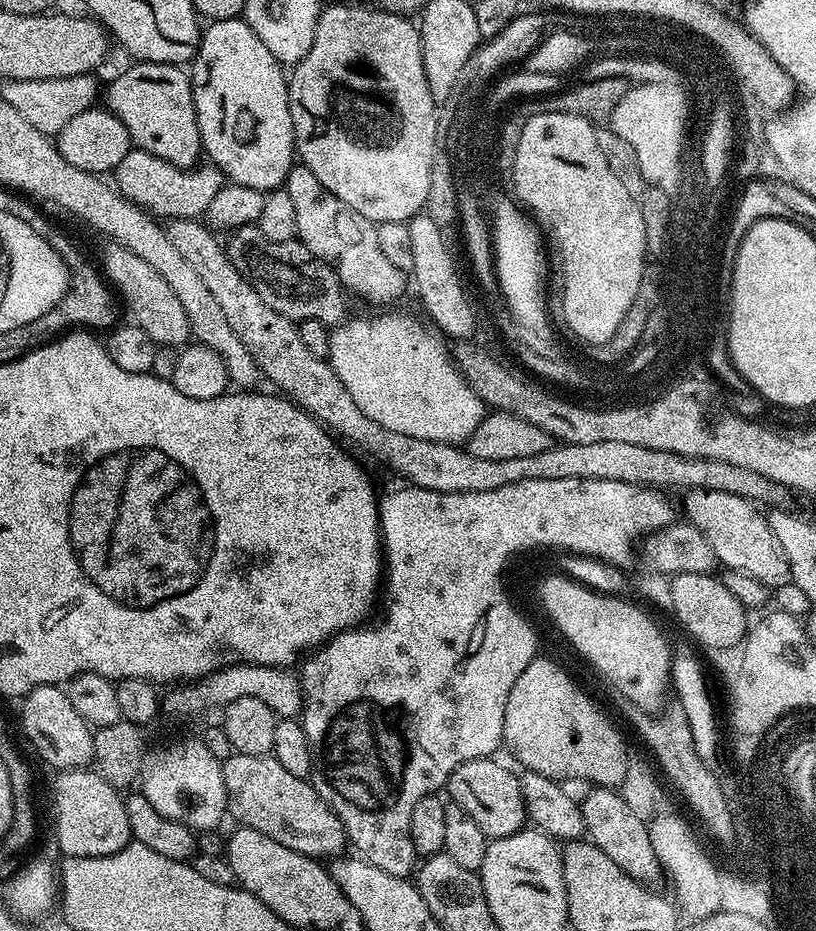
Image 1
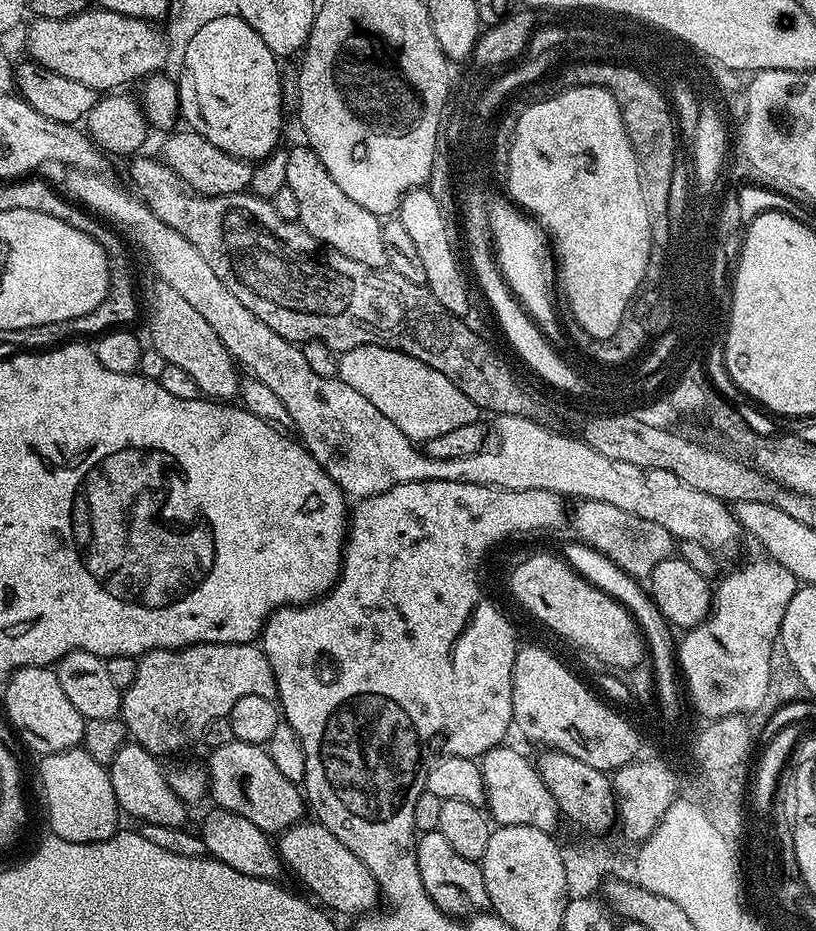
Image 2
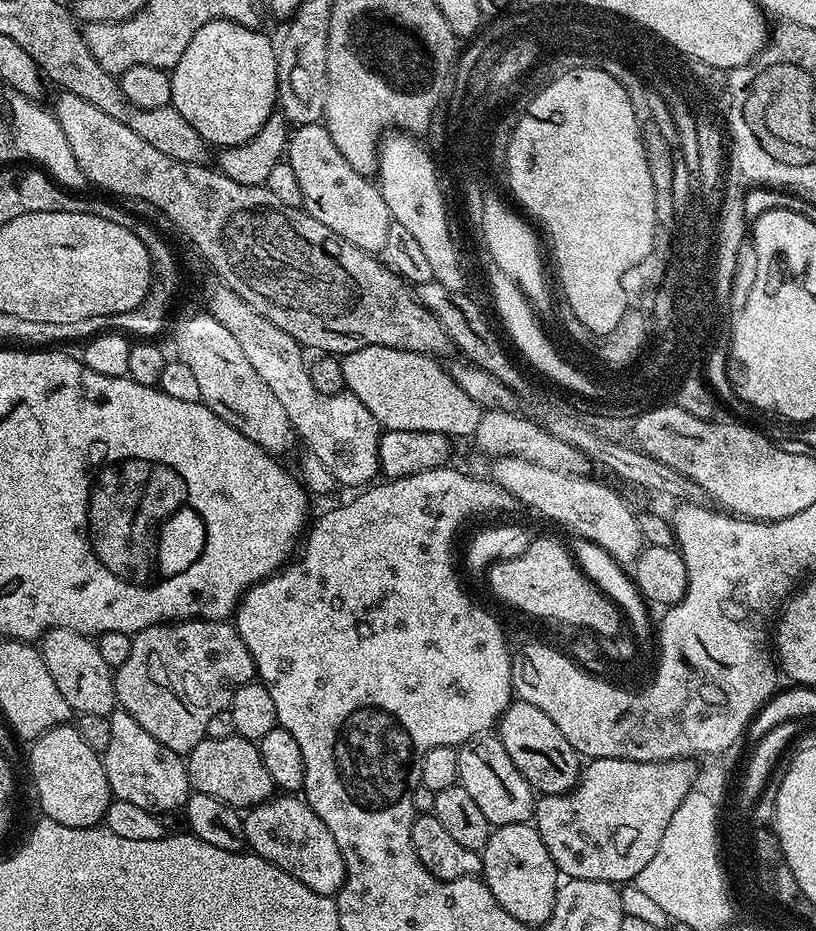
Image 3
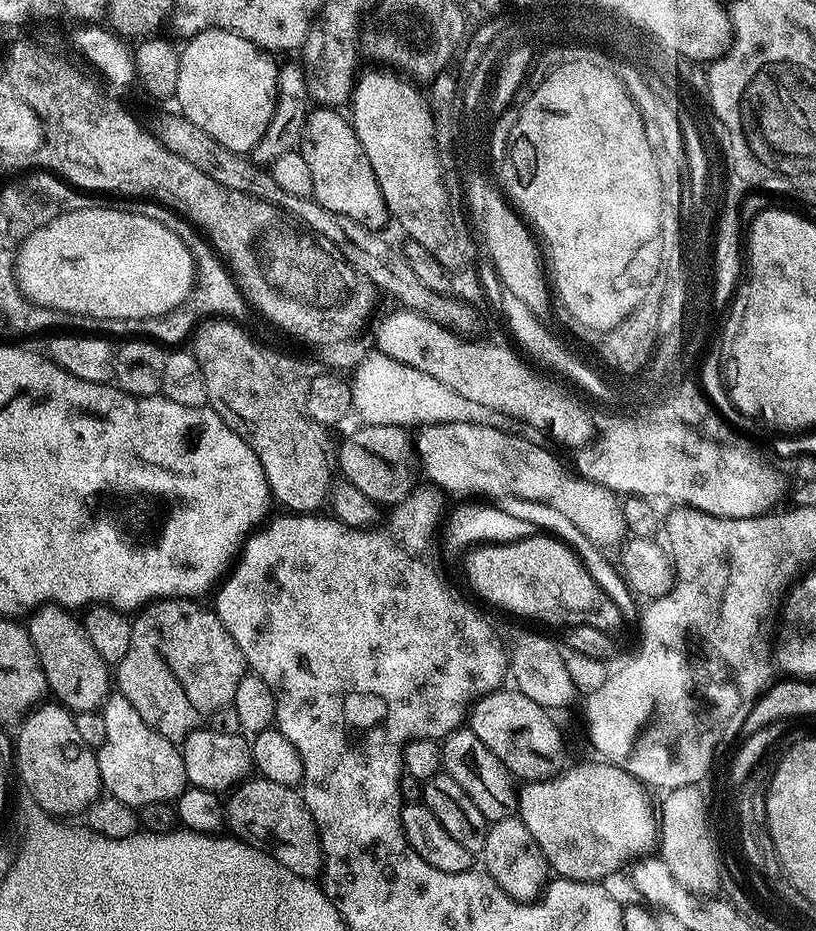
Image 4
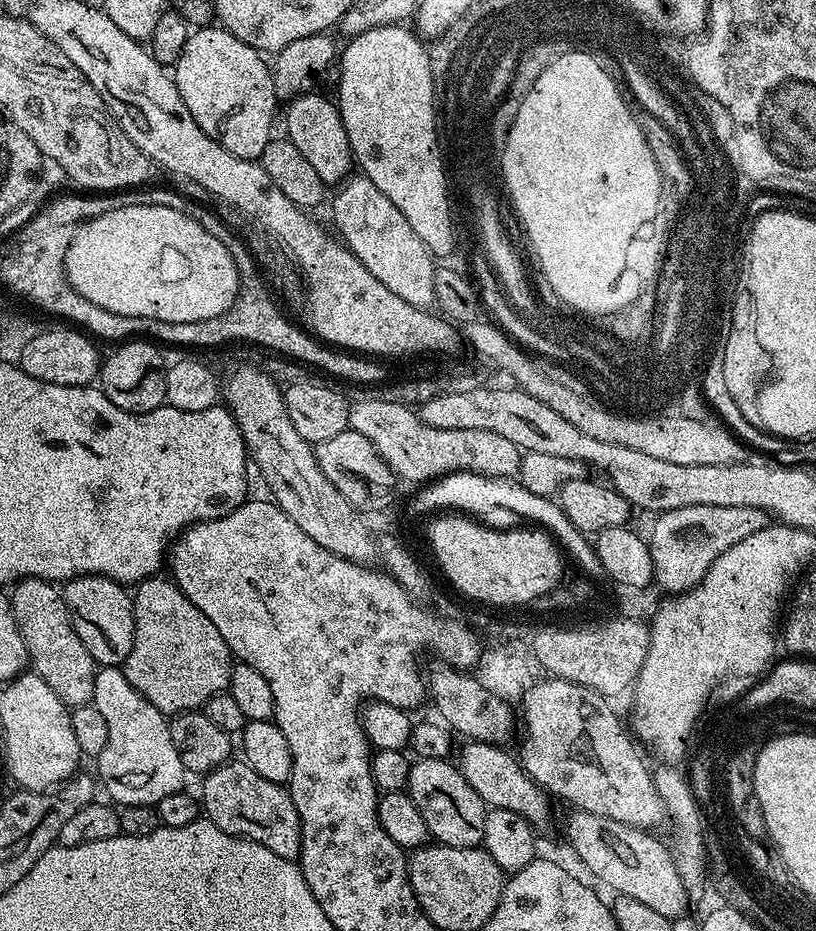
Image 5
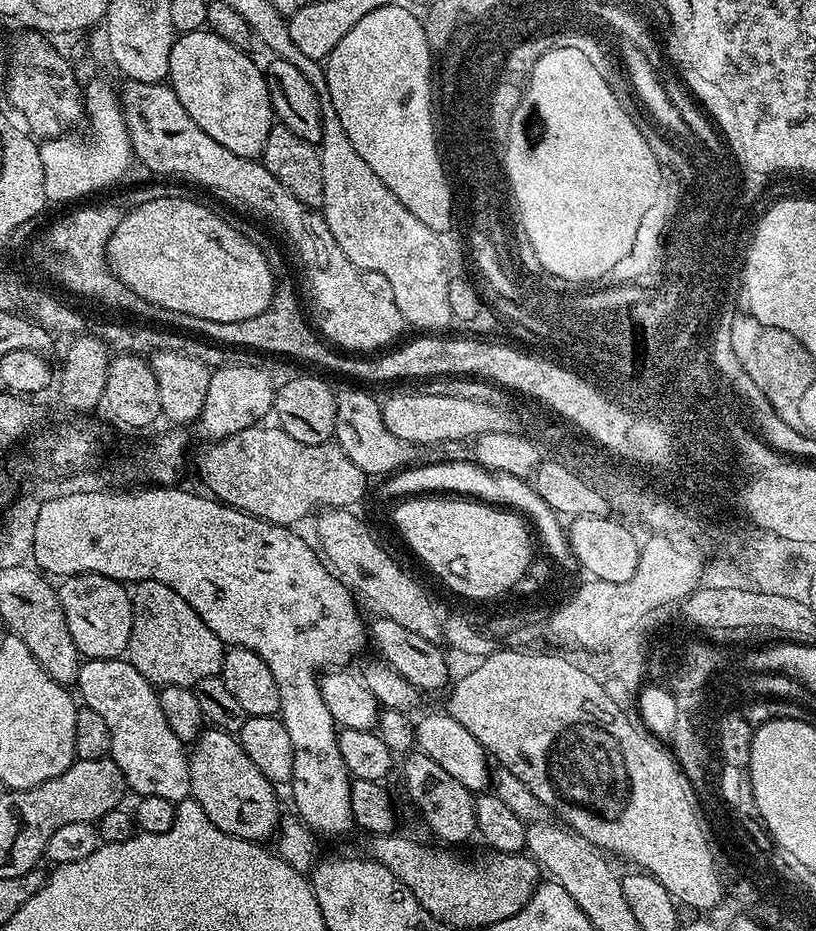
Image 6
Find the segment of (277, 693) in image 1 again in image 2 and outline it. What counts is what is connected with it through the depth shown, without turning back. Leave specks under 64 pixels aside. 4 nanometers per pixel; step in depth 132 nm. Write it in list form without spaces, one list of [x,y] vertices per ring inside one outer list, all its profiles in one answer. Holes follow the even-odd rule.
[[[259,643],[251,644],[189,644],[186,648],[153,648],[151,652],[144,653],[139,657],[136,673],[134,674],[134,682],[130,682],[130,686],[123,689],[122,699],[120,701],[120,716],[125,726],[128,728],[129,737],[135,743],[141,744],[148,752],[154,753],[157,758],[164,758],[167,752],[180,752],[183,748],[188,748],[192,743],[203,741],[206,726],[210,726],[210,722],[214,722],[214,718],[222,718],[227,716],[230,710],[234,710],[234,702],[238,702],[238,698],[246,698],[250,694],[258,694],[258,698],[266,698],[267,700],[276,700],[276,679],[274,678],[274,670],[270,666],[270,662],[266,658],[263,647]]]

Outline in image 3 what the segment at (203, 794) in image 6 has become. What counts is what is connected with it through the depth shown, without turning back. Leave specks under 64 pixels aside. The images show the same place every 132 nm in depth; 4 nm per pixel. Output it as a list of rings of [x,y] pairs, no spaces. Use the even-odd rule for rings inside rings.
[[[276,794],[271,800],[264,800],[247,809],[242,819],[247,847],[266,862],[298,878],[302,886],[310,886],[310,890],[323,896],[335,897],[344,885],[346,866],[342,850],[338,850],[334,834],[326,830],[326,822],[314,814],[307,799],[296,794]]]

